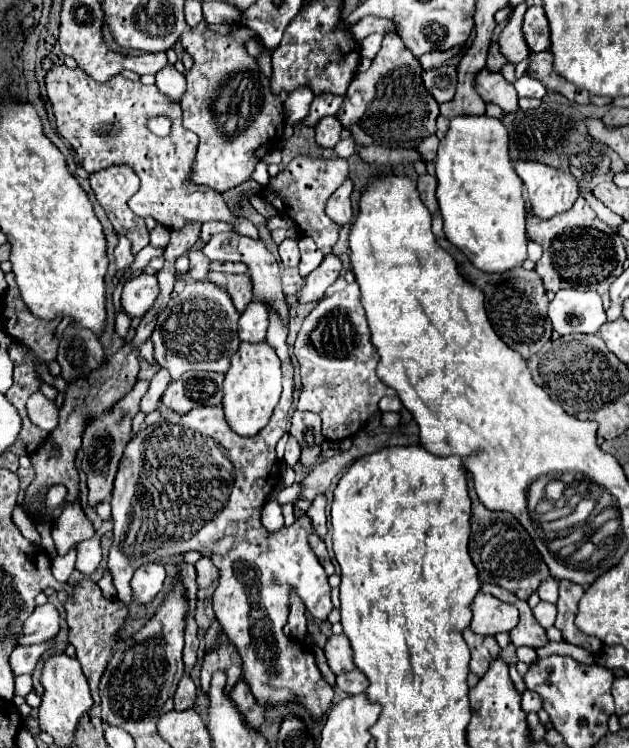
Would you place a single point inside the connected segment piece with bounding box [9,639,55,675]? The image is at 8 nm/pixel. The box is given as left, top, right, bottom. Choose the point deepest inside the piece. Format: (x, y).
(24, 659)

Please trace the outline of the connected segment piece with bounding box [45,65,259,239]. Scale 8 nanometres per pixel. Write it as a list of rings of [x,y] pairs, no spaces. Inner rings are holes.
[[[59,65],[47,73],[45,87],[53,105],[53,115],[57,117],[57,131],[71,143],[79,165],[83,165],[85,171],[95,173],[103,167],[125,163],[139,175],[141,189],[129,199],[129,209],[135,215],[143,219],[153,217],[171,231],[179,231],[187,223],[225,221],[233,227],[233,231],[259,239],[255,225],[249,219],[235,215],[219,193],[213,189],[191,189],[187,177],[197,151],[197,135],[183,129],[181,105],[171,103],[155,85],[129,81],[123,75],[115,75],[107,83],[97,83],[81,69],[67,69],[65,65]],[[155,115],[167,115],[173,119],[173,127],[167,137],[157,137],[145,129],[145,121]]]

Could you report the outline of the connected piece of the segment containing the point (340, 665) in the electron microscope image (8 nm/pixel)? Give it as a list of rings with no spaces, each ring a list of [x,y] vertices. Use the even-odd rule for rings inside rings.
[[[331,635],[327,639],[323,651],[325,651],[327,663],[329,663],[329,667],[331,667],[331,671],[335,675],[341,675],[341,673],[347,673],[347,671],[355,669],[351,643],[349,643],[349,639],[345,635]]]

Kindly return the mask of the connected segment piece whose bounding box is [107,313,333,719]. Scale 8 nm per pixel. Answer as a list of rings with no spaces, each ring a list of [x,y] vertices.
[[[269,315],[269,329],[267,329],[267,343],[277,351],[277,357],[281,359],[281,367],[283,367],[283,393],[273,415],[271,415],[271,421],[267,423],[267,427],[263,427],[263,431],[259,435],[253,435],[253,437],[241,437],[241,435],[235,435],[235,431],[231,431],[227,427],[227,421],[225,421],[225,415],[223,415],[223,409],[221,407],[197,407],[185,415],[173,415],[171,419],[163,419],[151,427],[145,427],[139,431],[139,435],[135,439],[131,439],[125,447],[125,453],[121,457],[121,463],[119,463],[119,471],[117,471],[117,477],[115,477],[115,487],[113,487],[113,497],[111,497],[111,507],[113,507],[113,545],[109,549],[109,557],[107,557],[107,569],[109,573],[113,575],[113,585],[117,589],[117,599],[123,601],[123,603],[131,603],[131,587],[129,587],[129,581],[133,577],[133,573],[141,567],[141,565],[147,565],[147,563],[157,563],[159,559],[165,559],[165,557],[173,557],[173,555],[179,555],[179,553],[187,553],[187,551],[199,551],[201,555],[213,559],[213,563],[217,565],[219,573],[221,573],[221,581],[219,581],[219,587],[217,591],[213,593],[213,611],[215,611],[215,617],[217,621],[221,623],[223,631],[229,635],[231,643],[237,647],[237,651],[241,653],[241,659],[243,659],[243,679],[251,685],[251,693],[255,695],[255,699],[259,699],[259,703],[263,705],[271,705],[271,703],[285,703],[293,697],[299,697],[301,703],[313,713],[313,717],[321,717],[329,707],[331,707],[331,699],[333,699],[333,689],[327,681],[323,681],[317,665],[315,665],[315,657],[311,653],[309,647],[301,647],[299,643],[293,643],[285,633],[283,633],[283,627],[287,623],[287,615],[289,615],[289,597],[291,597],[291,591],[295,591],[305,607],[311,611],[311,617],[317,619],[317,621],[325,621],[327,615],[333,611],[333,603],[331,603],[331,587],[327,583],[327,573],[323,569],[323,565],[319,563],[319,559],[315,557],[315,553],[311,551],[307,539],[309,535],[313,533],[313,525],[311,525],[311,519],[307,515],[301,515],[291,527],[283,527],[279,531],[267,531],[261,523],[261,511],[263,511],[263,505],[267,503],[271,491],[279,485],[281,481],[281,475],[279,475],[279,463],[277,463],[277,457],[275,457],[275,445],[277,441],[281,439],[281,435],[289,431],[288,425],[288,413],[289,407],[291,407],[291,395],[293,395],[293,363],[289,359],[289,353],[287,353],[287,345],[285,345],[285,339],[287,339],[287,327],[283,327],[277,319],[277,315]]]

